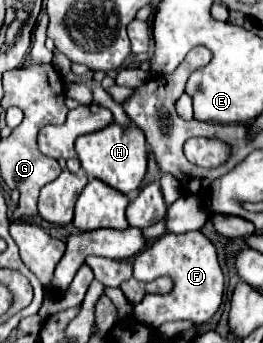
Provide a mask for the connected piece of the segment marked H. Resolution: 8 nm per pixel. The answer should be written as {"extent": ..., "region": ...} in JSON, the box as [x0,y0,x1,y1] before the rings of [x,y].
{"extent":[75,124,147,194],"region":[[[109,124],[109,128],[103,128],[101,132],[79,136],[75,150],[87,178],[97,178],[121,194],[137,190],[147,172],[147,144],[143,132],[135,124],[131,124],[127,130],[123,130],[119,124]]]}

